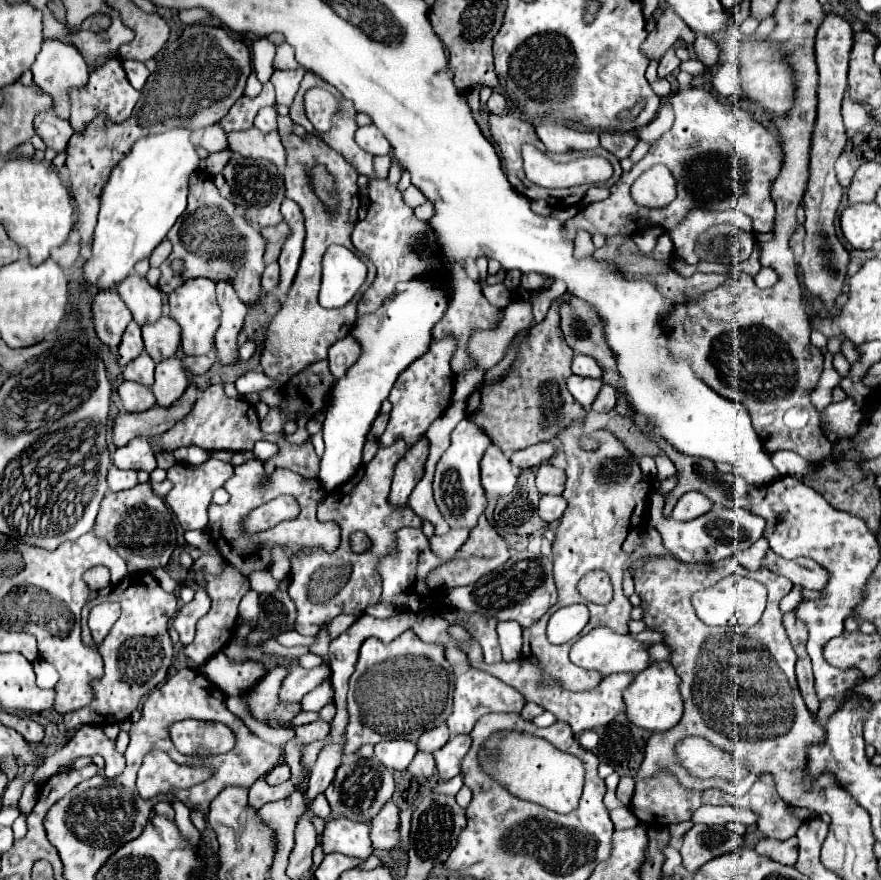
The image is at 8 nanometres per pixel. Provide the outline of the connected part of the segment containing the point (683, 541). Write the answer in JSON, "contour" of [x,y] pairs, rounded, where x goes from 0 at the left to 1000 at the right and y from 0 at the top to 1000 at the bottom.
{"contour":[[[749,560],[737,563],[736,592],[751,608],[754,622],[776,640],[813,640],[817,635],[838,631],[840,626],[849,624],[854,617],[858,617],[865,610],[869,597],[865,588],[856,588],[844,578],[826,578],[826,576],[810,576],[797,588],[772,594],[751,588],[751,570],[755,570],[754,563]]]}

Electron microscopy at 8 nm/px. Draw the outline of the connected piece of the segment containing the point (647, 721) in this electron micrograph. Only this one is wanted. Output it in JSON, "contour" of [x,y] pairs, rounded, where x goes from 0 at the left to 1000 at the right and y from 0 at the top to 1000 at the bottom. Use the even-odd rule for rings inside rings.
{"contour":[[[745,751],[736,760],[726,763],[717,778],[708,785],[711,813],[715,822],[736,831],[758,831],[774,815],[774,790],[772,790],[772,769],[767,767],[763,753]]]}

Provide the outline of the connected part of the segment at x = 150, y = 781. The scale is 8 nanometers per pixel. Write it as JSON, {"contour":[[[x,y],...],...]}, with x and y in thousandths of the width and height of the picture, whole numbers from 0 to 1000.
{"contour":[[[170,853],[157,876],[154,894],[161,908],[170,908],[182,899],[211,897],[230,889],[243,881],[241,872],[216,872],[202,869],[186,853]]]}

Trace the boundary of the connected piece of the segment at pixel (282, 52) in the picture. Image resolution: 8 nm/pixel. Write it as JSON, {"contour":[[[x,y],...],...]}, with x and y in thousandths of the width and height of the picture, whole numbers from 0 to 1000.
{"contour":[[[327,49],[316,51],[313,65],[311,65],[311,80],[334,80],[339,75],[336,65],[334,65],[334,56]]]}

